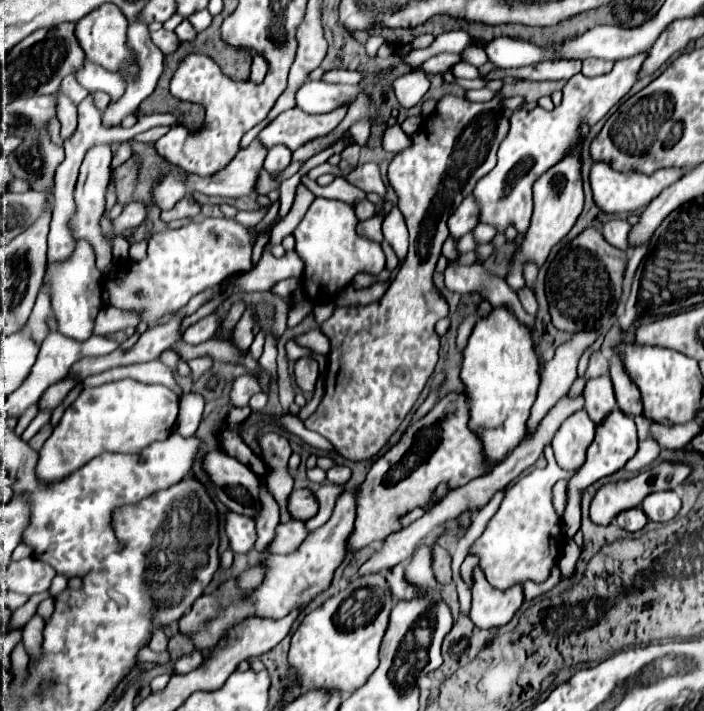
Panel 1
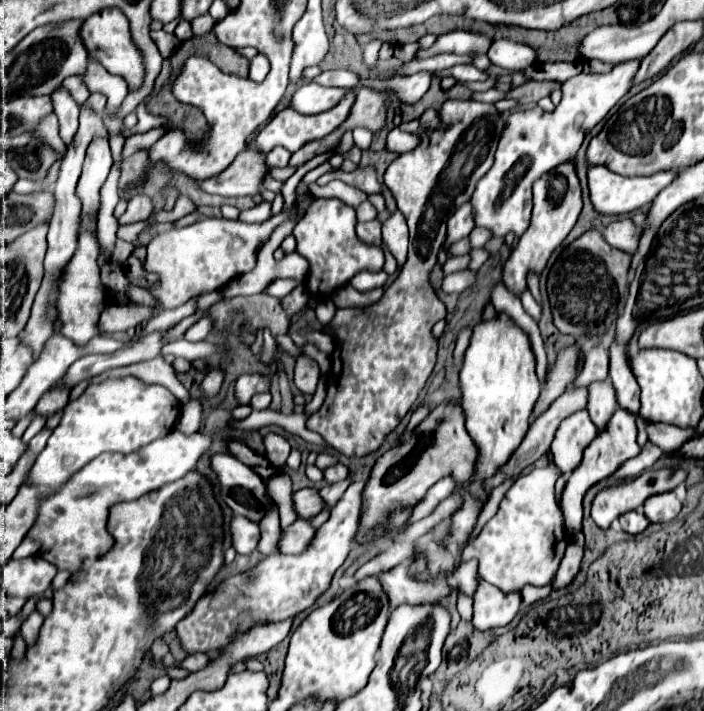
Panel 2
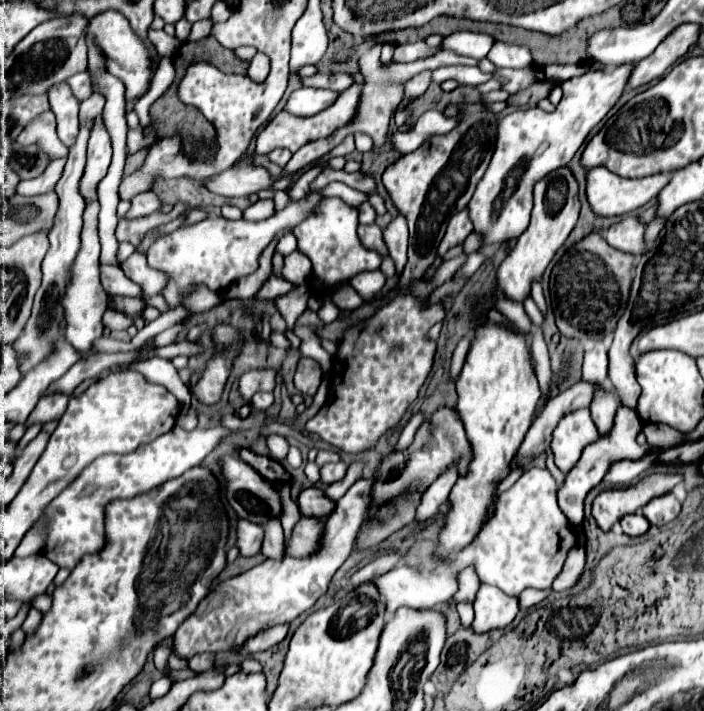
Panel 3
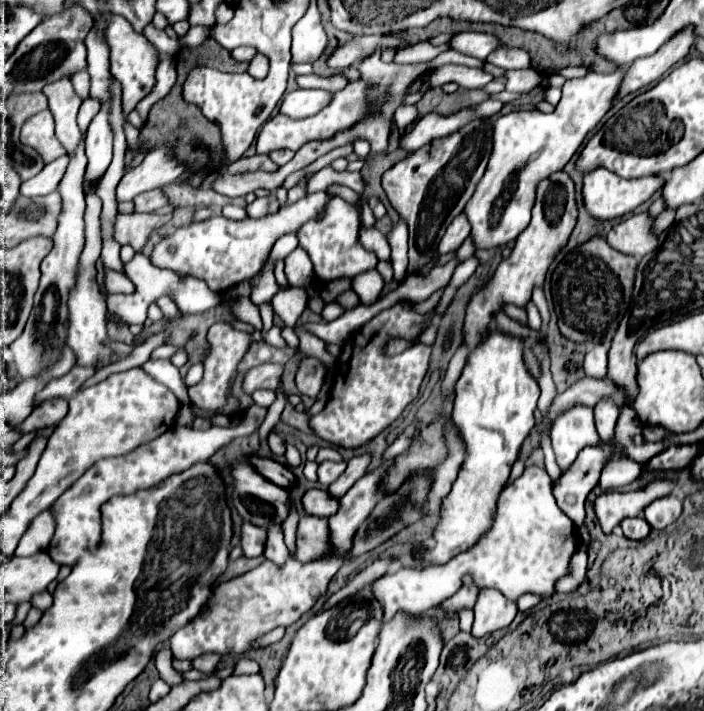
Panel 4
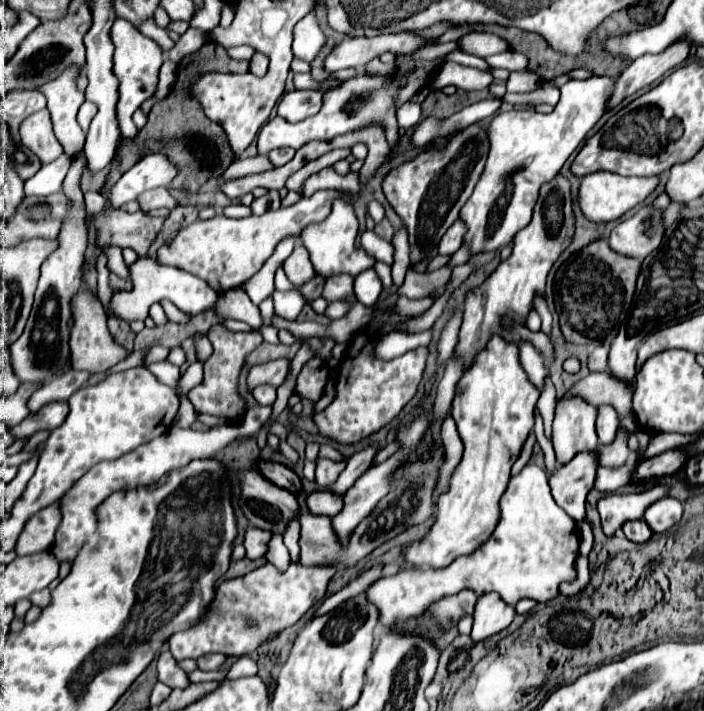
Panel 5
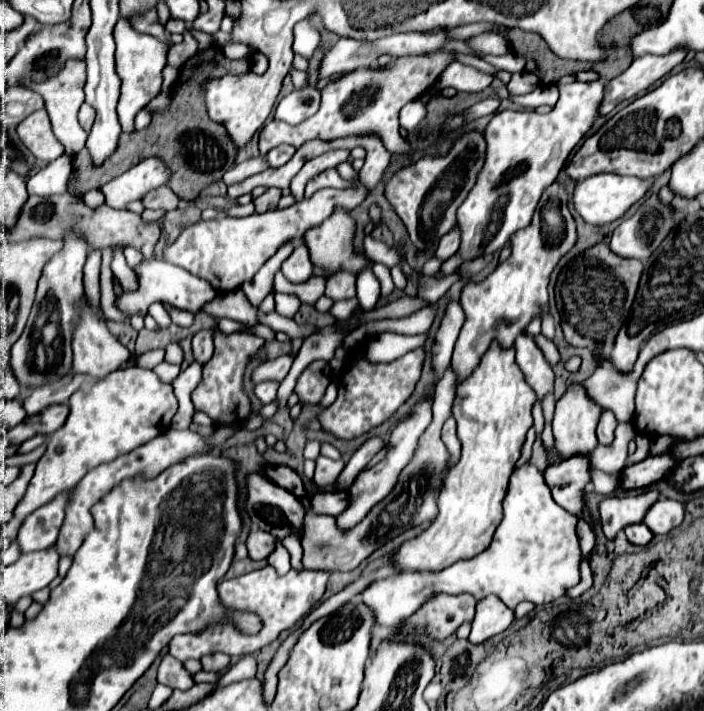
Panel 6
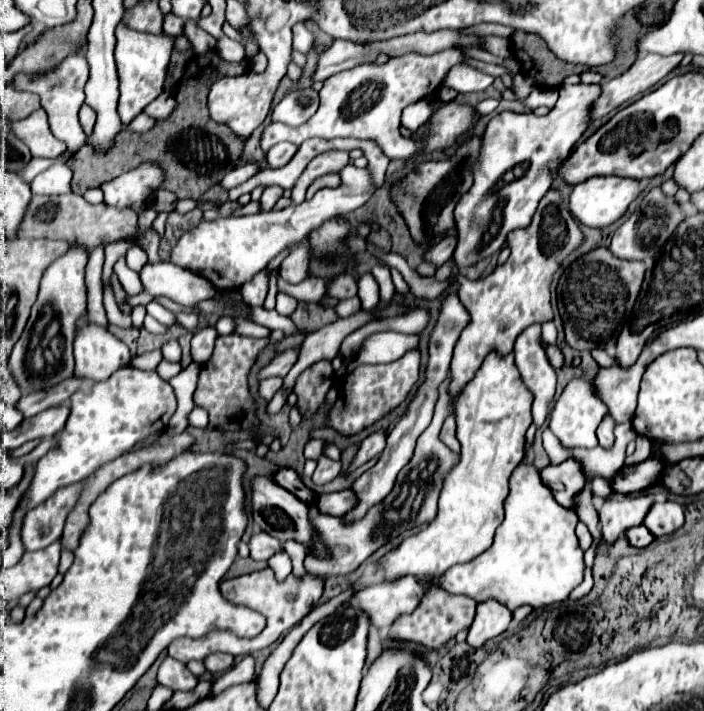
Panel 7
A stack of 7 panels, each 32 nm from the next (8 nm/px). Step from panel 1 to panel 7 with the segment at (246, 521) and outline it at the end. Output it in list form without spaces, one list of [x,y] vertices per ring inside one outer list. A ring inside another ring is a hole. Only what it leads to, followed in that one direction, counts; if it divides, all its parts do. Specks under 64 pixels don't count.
[[[266,532],[252,534],[248,546],[250,546],[252,560],[268,560],[272,556],[272,552],[276,552],[276,548],[282,548],[280,540],[276,540],[274,536],[268,536]]]

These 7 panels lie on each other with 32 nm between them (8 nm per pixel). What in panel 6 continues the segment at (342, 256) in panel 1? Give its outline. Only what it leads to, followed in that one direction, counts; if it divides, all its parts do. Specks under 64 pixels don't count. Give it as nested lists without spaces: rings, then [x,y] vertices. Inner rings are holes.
[[[338,206],[338,208],[334,208],[332,216],[328,220],[324,220],[324,224],[308,228],[308,232],[304,234],[302,240],[304,240],[304,244],[310,252],[310,260],[316,268],[320,268],[324,272],[346,270],[346,272],[358,274],[370,264],[370,258],[366,254],[360,254],[360,252],[354,250],[354,244],[352,244],[354,234],[356,234],[356,220],[352,218],[352,212]]]

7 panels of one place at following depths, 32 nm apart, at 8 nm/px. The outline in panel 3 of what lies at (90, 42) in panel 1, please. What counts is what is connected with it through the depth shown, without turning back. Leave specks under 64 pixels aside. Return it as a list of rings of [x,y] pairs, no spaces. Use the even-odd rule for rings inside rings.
[[[106,10],[102,14],[92,16],[88,20],[86,40],[90,40],[92,44],[96,44],[96,46],[102,48],[106,70],[112,72],[114,76],[120,76],[120,80],[124,80],[124,84],[126,84],[126,98],[142,96],[148,90],[148,86],[150,86],[148,50],[144,50],[144,46],[140,44],[140,40],[136,40],[136,36],[134,36],[128,20],[120,12]]]

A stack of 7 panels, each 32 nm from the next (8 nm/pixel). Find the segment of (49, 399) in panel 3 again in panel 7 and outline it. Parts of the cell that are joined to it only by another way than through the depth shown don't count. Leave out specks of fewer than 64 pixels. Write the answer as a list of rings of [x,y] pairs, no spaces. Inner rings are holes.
[[[52,406],[32,418],[22,420],[12,432],[2,438],[2,442],[6,442],[6,450],[14,450],[34,438],[54,436],[56,432],[60,432],[60,428],[64,428],[68,420],[68,410],[68,406]]]

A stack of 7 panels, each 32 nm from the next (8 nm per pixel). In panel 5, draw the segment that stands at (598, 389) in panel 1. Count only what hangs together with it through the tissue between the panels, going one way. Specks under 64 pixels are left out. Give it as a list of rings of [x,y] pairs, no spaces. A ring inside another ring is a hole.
[[[602,404],[598,406],[598,418],[596,418],[596,430],[598,430],[598,438],[600,438],[600,444],[612,444],[614,438],[616,438],[616,430],[618,430],[618,412],[608,406],[608,404]]]

